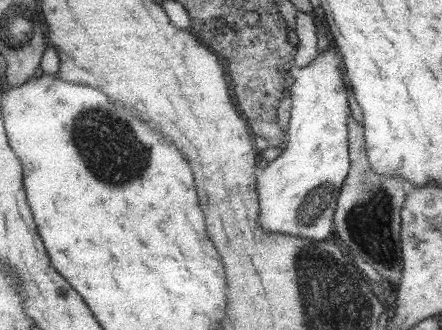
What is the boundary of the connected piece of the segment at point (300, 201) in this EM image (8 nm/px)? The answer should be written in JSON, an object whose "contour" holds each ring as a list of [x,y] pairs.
{"contour":[[[334,45],[317,54],[310,64],[295,68],[293,83],[290,84],[291,110],[287,130],[287,142],[279,156],[269,161],[267,167],[259,172],[256,188],[260,204],[258,222],[266,232],[280,233],[297,237],[307,237],[323,241],[334,228],[333,211],[335,201],[340,195],[351,160],[348,156],[348,118],[347,89],[341,77],[341,60]]]}

